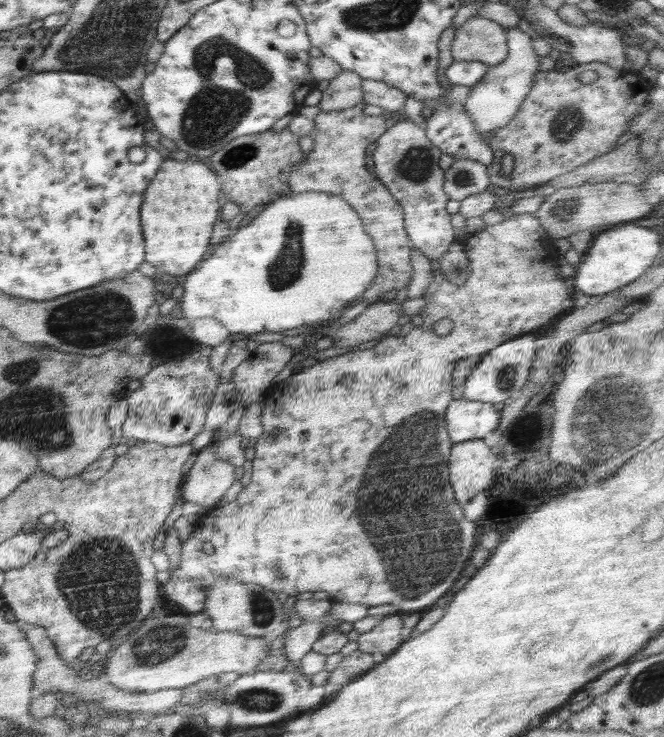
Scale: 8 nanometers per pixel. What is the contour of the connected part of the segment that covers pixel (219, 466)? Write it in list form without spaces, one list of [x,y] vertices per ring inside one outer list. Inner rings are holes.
[[[208,444],[204,448],[200,448],[191,458],[191,462],[185,468],[184,478],[182,480],[180,493],[182,498],[202,504],[203,508],[217,504],[222,496],[228,492],[228,488],[236,482],[236,466],[230,464],[228,460],[216,460],[214,458],[215,444]]]

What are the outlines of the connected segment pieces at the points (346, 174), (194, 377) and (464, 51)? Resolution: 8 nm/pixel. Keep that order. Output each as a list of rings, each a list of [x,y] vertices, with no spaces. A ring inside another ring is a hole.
[[[362,100],[360,103],[356,103],[355,106],[346,108],[345,110],[332,112],[321,111],[313,120],[314,131],[312,131],[311,138],[314,139],[314,145],[312,146],[312,151],[304,157],[304,161],[296,163],[290,169],[288,183],[290,184],[290,188],[292,188],[292,192],[320,191],[342,196],[358,213],[364,226],[364,232],[370,236],[374,248],[377,250],[378,270],[376,276],[370,288],[361,294],[361,300],[372,305],[380,300],[386,292],[402,290],[402,288],[408,286],[410,280],[412,280],[413,266],[410,262],[412,244],[408,233],[405,231],[404,211],[398,200],[386,189],[386,186],[377,180],[375,173],[369,172],[366,169],[366,147],[376,142],[387,131],[387,120],[383,117],[363,114],[366,105],[366,101]]]
[[[210,345],[200,348],[180,360],[152,367],[140,381],[140,387],[127,393],[128,417],[122,425],[123,436],[138,441],[160,442],[164,446],[190,444],[204,432],[206,414],[219,393],[220,375],[210,365]]]
[[[470,17],[455,30],[452,57],[456,62],[500,65],[508,57],[507,28],[484,17]]]

